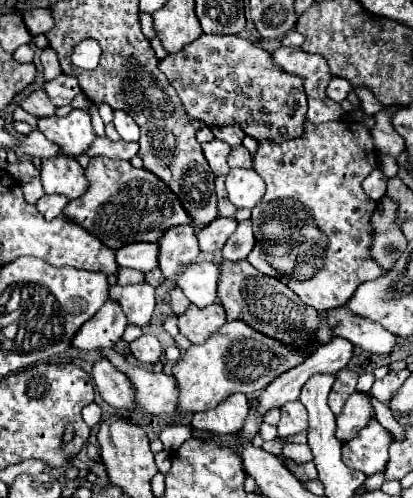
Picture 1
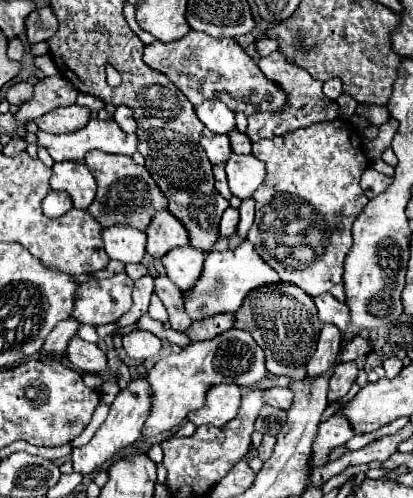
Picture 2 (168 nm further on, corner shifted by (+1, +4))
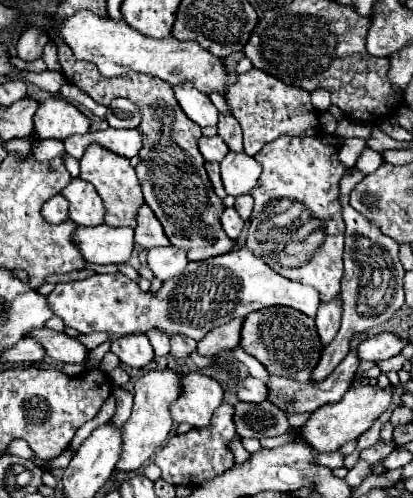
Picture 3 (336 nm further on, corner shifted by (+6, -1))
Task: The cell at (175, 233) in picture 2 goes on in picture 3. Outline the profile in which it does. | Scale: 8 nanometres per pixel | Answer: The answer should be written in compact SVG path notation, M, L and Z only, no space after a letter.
M142 206L138 210L138 226L134 228L134 232L134 242L146 250L154 246L170 246L170 240L166 238L162 224L148 206Z

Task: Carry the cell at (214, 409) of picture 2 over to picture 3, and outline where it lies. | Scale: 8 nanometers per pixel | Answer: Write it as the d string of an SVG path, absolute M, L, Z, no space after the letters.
M188 372L182 380L182 394L178 402L170 406L174 422L186 422L194 428L206 428L212 422L214 410L222 404L224 390L218 380L200 374Z

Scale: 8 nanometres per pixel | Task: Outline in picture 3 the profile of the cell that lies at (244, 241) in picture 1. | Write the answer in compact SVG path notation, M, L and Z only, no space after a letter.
M250 194L238 196L234 208L236 208L236 212L240 214L240 218L242 218L244 222L248 222L248 218L250 218L250 214L252 214L252 196L250 196Z

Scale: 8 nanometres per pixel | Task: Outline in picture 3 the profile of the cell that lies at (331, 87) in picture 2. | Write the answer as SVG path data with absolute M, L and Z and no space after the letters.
M316 90L312 92L312 104L316 110L324 112L330 106L330 92L328 90Z

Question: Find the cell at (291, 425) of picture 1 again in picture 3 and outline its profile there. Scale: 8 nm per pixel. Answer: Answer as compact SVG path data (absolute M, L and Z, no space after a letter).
M248 376L248 378L244 378L244 380L240 380L236 384L236 394L238 394L238 400L258 404L258 402L264 402L268 398L270 390L268 390L268 386L264 382Z

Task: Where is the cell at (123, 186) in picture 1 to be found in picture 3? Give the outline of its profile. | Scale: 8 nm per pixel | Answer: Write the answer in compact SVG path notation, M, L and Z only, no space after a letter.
M92 144L86 150L84 158L80 160L80 178L90 180L94 184L98 196L102 198L104 208L106 208L106 218L104 218L106 224L128 226L128 228L134 228L138 224L138 220L136 220L138 208L144 206L146 202L144 202L144 196L142 196L142 190L140 190L138 178L136 178L136 170L132 168L128 158L116 156L110 150L104 150L102 146Z

